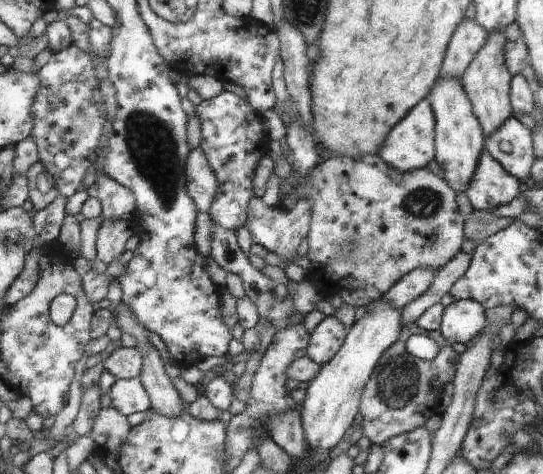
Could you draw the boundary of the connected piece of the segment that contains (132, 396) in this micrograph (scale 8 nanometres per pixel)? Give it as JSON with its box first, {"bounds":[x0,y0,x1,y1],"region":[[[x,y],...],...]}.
{"bounds":[109,377,152,416],"region":[[[139,377],[116,380],[109,394],[112,405],[125,416],[130,416],[135,412],[145,413],[152,407],[150,396]]]}

